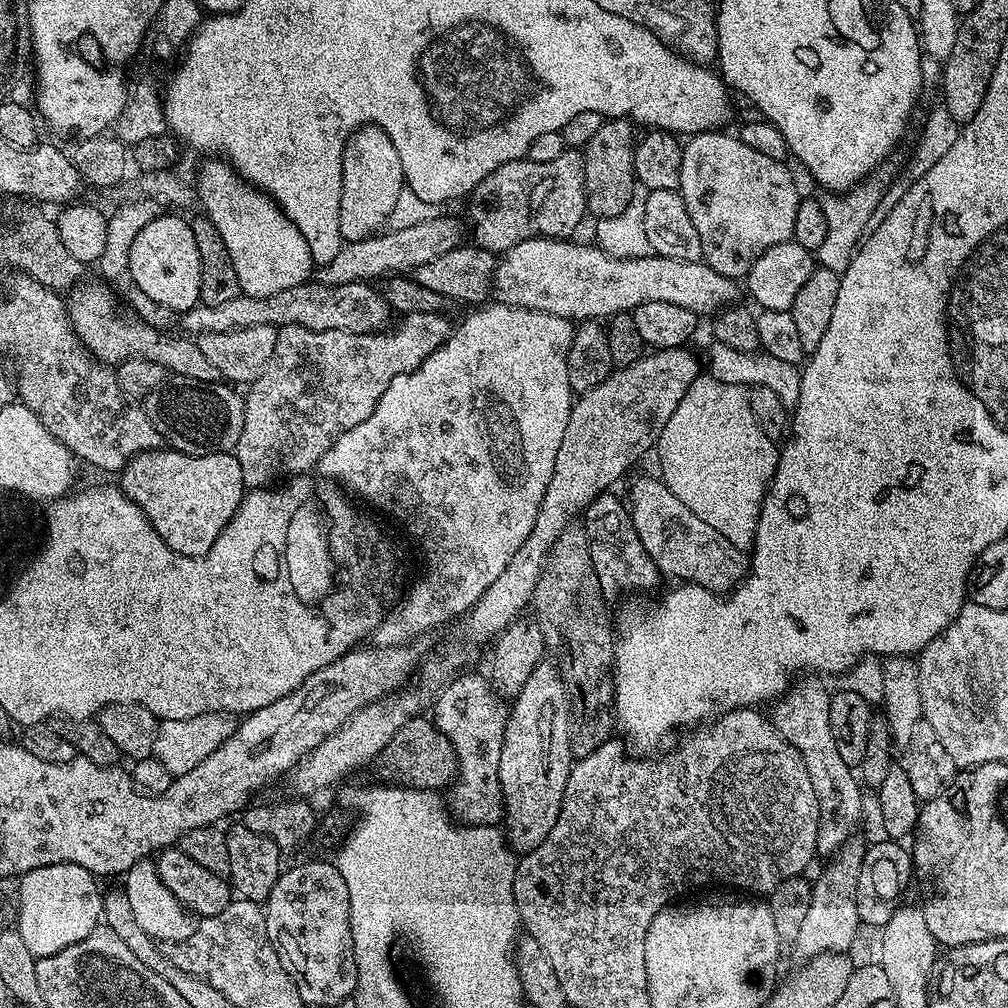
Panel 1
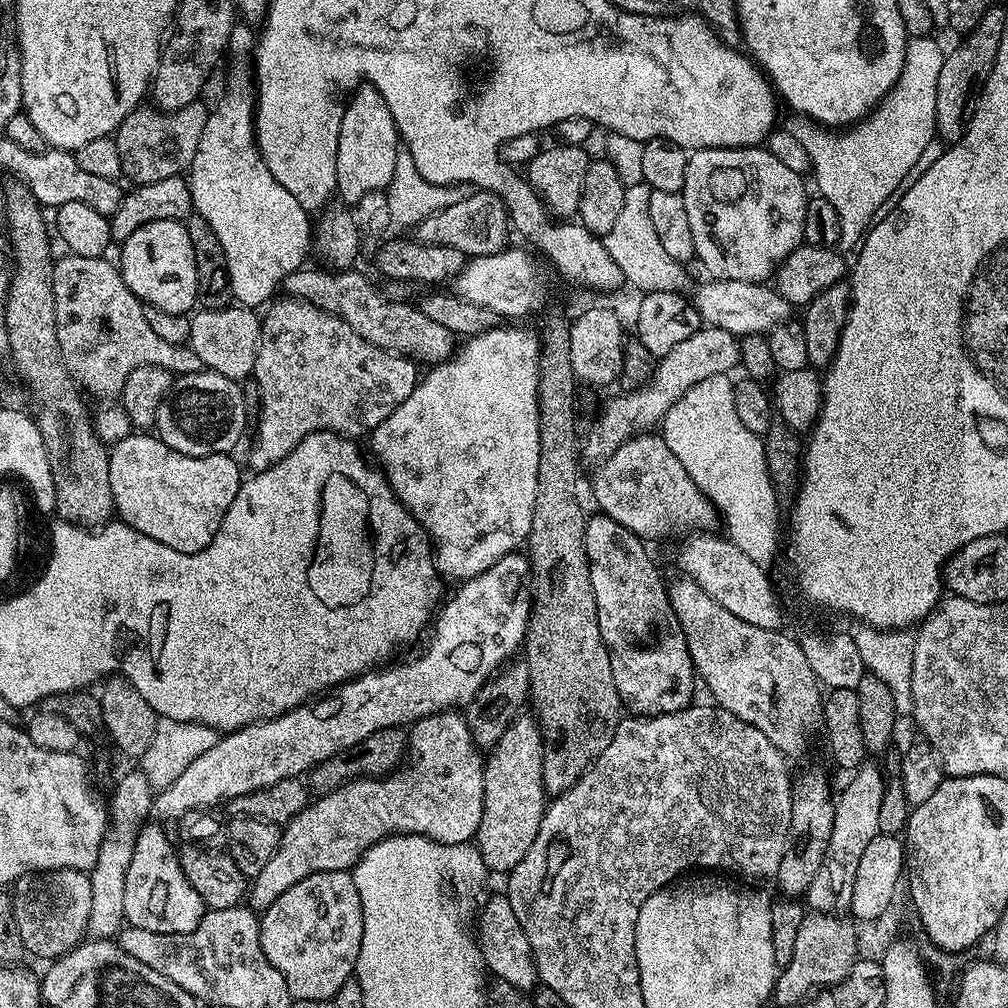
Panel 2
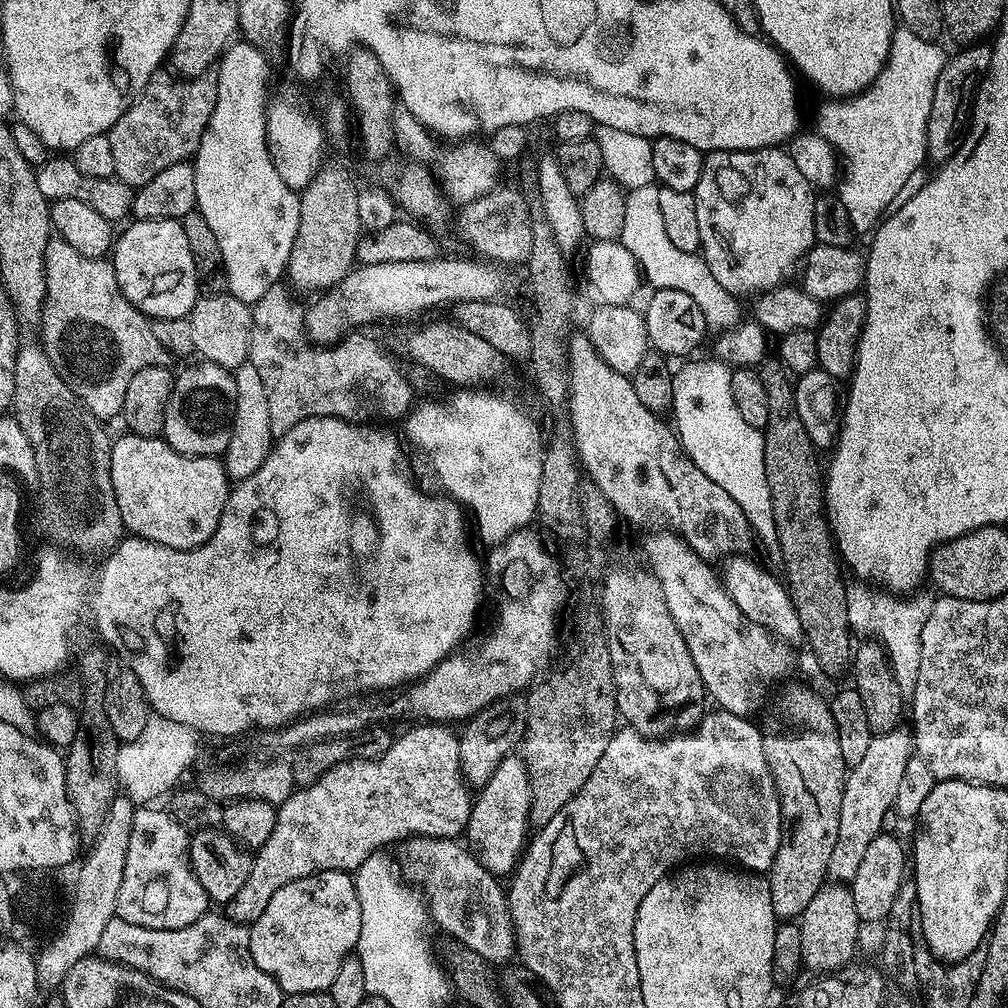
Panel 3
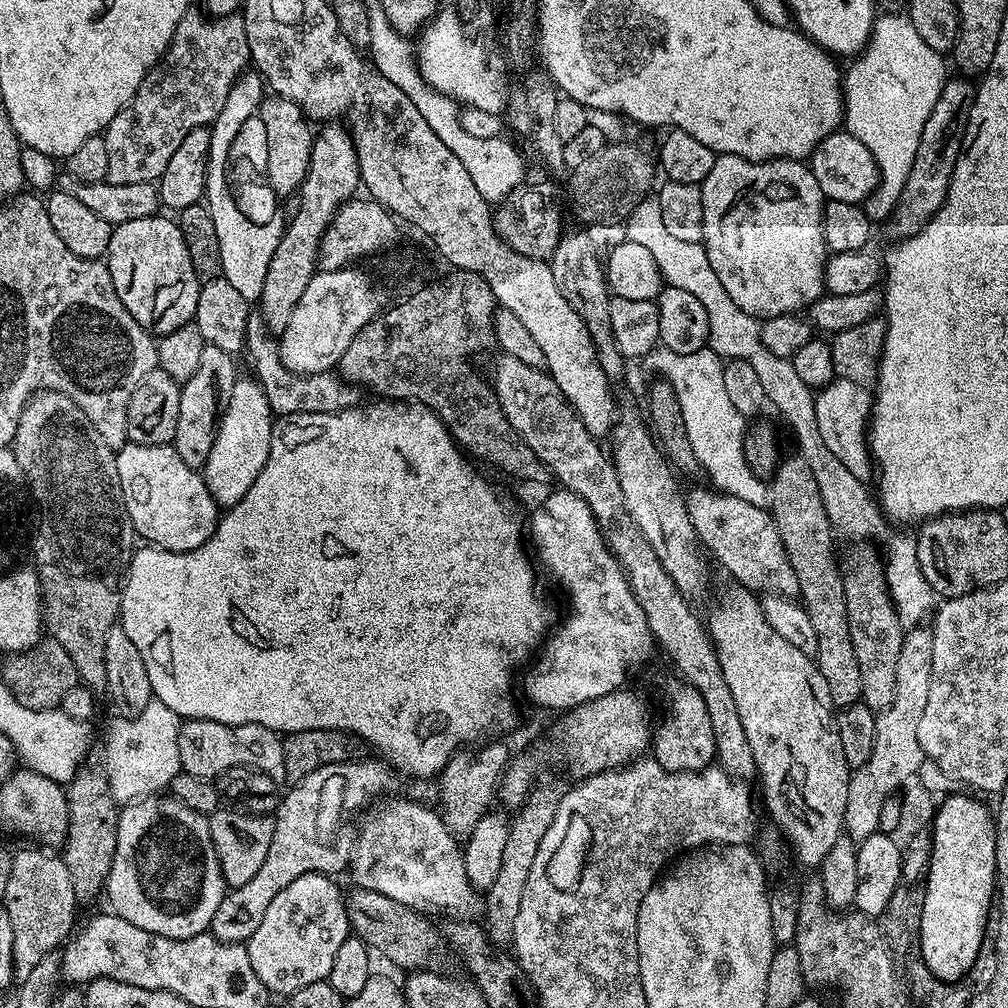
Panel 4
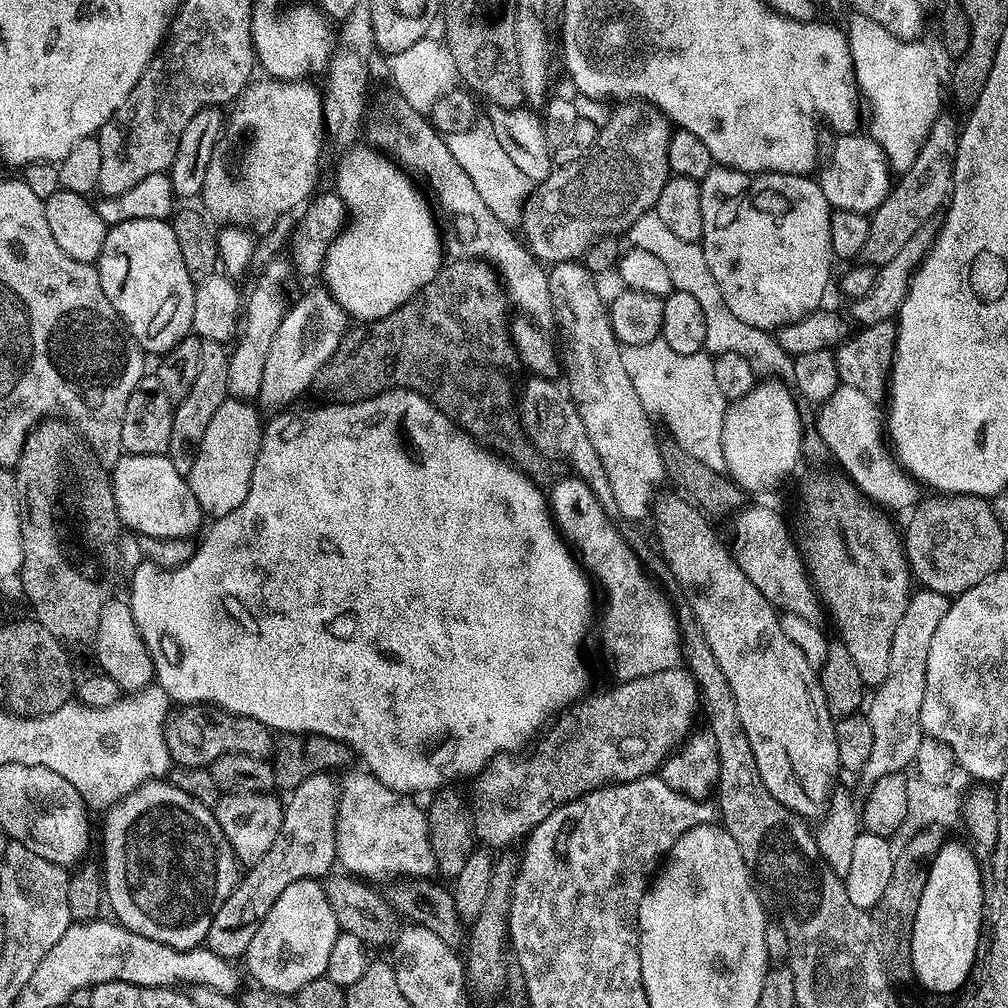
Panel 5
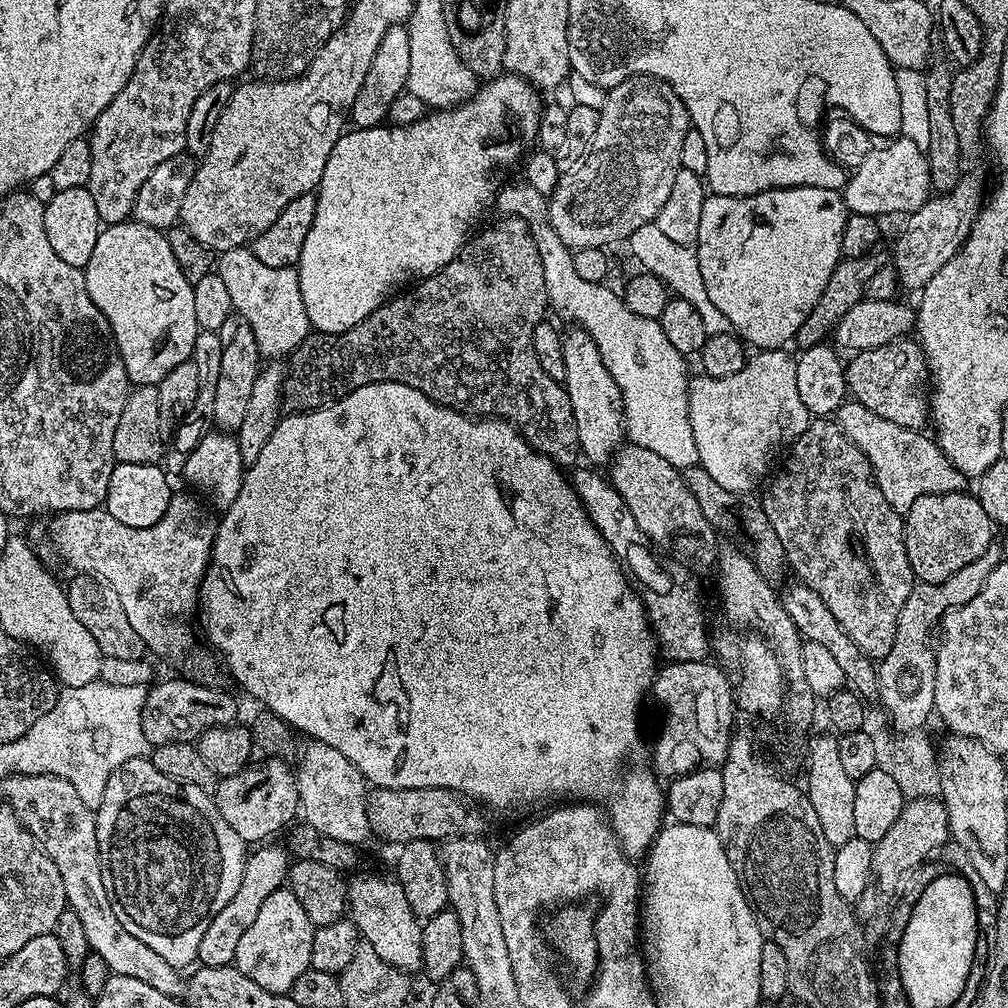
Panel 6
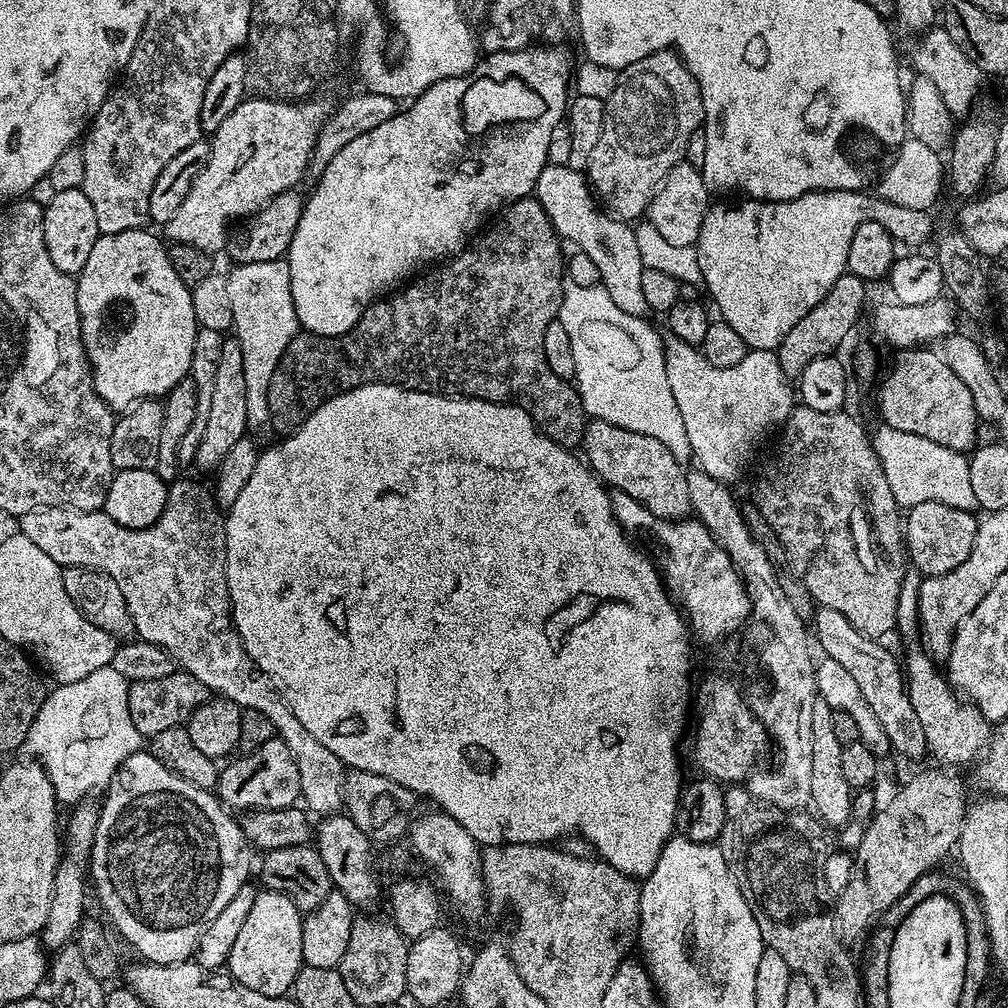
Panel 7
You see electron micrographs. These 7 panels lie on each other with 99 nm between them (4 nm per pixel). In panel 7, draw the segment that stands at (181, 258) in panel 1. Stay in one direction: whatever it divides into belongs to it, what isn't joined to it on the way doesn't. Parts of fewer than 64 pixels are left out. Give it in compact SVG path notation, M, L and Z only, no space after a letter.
M135 228L118 234L101 234L94 242L94 250L90 250L90 258L86 258L86 266L82 266L79 276L75 277L80 329L92 366L92 388L98 390L113 410L127 410L139 400L167 396L192 370L198 327L192 294L189 285L174 274L165 241L148 231Z

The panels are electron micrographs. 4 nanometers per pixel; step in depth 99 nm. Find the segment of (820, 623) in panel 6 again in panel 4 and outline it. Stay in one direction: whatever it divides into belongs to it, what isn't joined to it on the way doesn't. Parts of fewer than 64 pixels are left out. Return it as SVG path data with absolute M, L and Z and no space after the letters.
M696 488L686 496L696 539L706 549L707 555L712 555L732 575L731 579L745 588L756 589L773 596L799 597L798 574L794 574L794 566L790 566L786 546L782 546L782 534L778 534L778 526L771 511L768 508L750 506L750 502L742 502L742 498L727 496L725 492L708 488Z

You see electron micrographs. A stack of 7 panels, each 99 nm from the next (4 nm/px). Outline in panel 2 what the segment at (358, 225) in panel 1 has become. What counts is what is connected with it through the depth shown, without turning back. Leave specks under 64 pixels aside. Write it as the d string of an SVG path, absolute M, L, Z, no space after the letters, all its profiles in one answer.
M360 86L351 93L352 101L343 105L336 155L336 192L345 205L355 206L371 191L383 192L394 176L394 166L402 147L400 133L390 114L390 106L374 87Z

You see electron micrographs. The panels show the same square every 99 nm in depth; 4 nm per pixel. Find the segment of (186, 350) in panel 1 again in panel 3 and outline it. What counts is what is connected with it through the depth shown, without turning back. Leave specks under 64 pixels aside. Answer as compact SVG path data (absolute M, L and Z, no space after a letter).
M59 238L49 240L45 248L45 298L40 316L40 332L44 335L42 347L50 358L54 370L74 390L74 394L101 422L108 422L111 416L119 417L124 411L126 386L130 386L130 378L138 374L138 370L146 370L146 366L167 365L170 353L154 338L152 320L139 312L122 294L118 286L118 278L114 274L114 266L108 258L86 258L86 254L78 254L70 242Z

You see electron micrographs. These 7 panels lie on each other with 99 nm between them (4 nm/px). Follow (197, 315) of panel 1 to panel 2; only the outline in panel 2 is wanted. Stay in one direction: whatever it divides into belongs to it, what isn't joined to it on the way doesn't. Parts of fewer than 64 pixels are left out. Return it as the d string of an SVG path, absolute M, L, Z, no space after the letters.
M303 266L285 277L282 288L287 295L296 296L300 300L308 300L315 308L328 313L329 316L339 316L348 324L348 331L366 338L374 346L382 350L392 352L396 356L407 356L409 360L415 360L424 366L435 366L451 360L457 347L457 337L453 336L446 326L439 322L433 322L431 318L426 318L422 310L415 303L403 304L400 300L391 300L388 296L383 296L362 273L357 270L327 270L322 272L318 268Z

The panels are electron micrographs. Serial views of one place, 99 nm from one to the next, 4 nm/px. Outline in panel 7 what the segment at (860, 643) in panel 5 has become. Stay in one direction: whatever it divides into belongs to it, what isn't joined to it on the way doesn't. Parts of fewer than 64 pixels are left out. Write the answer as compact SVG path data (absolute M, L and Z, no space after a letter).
M796 406L779 429L779 436L780 441L777 442L772 457L761 466L760 473L756 476L756 485L752 488L751 503L762 514L764 523L770 526L772 535L778 538L778 542L782 542L787 567L804 583L806 590L812 595L813 601L819 607L838 610L838 614L844 615L846 622L850 622L850 626L854 626L854 630L858 630L863 636L884 638L888 631L891 633L896 627L898 594L902 591L902 582L906 571L906 549L902 527L902 509L896 503L894 494L890 494L890 482L886 482L886 474L882 470L882 462L872 445L870 432L867 432L848 413L848 410L827 412L826 410L810 410L803 406Z

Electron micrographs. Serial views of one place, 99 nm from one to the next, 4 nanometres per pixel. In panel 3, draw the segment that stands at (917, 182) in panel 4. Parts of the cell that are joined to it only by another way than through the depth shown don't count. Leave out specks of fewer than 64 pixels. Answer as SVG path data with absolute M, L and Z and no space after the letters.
M977 42L960 50L956 57L949 59L944 65L942 74L938 74L938 82L934 86L934 102L930 102L930 118L926 126L926 146L931 159L943 162L951 158L960 148L972 115L972 101L976 98L976 90L980 87L988 67L992 49L987 43Z

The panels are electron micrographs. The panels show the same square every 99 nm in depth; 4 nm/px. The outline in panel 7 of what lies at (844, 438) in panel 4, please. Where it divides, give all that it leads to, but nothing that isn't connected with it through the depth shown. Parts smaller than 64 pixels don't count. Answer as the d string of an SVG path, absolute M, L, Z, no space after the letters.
M880 426L874 432L872 445L882 462L886 482L890 482L890 494L894 494L901 509L913 508L918 502L946 502L946 506L954 506L954 510L977 511L970 483L969 457L965 453L938 446L938 442L930 442L930 438L918 438L918 434L906 434L887 426Z

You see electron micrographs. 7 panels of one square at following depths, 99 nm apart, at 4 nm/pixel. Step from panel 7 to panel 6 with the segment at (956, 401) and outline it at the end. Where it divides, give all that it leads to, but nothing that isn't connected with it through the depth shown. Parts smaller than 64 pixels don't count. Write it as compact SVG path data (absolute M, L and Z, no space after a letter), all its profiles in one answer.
M901 338L874 350L862 350L847 361L844 370L846 392L866 410L874 410L878 418L903 428L923 429L930 416L930 384L928 362L919 343Z

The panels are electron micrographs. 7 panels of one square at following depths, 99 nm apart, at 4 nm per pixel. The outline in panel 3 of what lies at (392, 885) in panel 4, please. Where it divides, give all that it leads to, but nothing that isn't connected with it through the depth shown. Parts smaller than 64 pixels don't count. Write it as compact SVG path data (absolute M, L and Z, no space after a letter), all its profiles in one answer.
M410 836L399 848L399 875L409 885L424 888L427 915L431 923L433 920L444 931L445 937L470 946L474 954L482 954L492 966L513 959L511 956L517 951L516 932L512 928L505 885L488 873L463 843L433 836Z

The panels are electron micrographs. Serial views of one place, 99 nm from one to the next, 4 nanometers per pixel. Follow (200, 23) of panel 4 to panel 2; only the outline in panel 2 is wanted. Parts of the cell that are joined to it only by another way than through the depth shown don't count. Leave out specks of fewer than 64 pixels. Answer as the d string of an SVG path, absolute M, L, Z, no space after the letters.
M188 104L176 112L162 112L152 106L141 106L120 123L114 139L122 158L122 173L133 180L133 185L162 182L166 178L189 171L210 113L202 104Z

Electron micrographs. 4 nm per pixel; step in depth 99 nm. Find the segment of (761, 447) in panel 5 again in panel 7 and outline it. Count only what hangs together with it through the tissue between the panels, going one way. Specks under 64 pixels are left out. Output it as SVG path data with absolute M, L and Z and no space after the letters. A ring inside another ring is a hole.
M671 334L663 337L666 380L678 402L678 414L686 422L695 463L716 480L732 479L748 464L756 447L775 433L796 406L793 385L783 372L773 349L753 348L738 366L710 366L703 351ZM792 385L792 388L791 386Z

